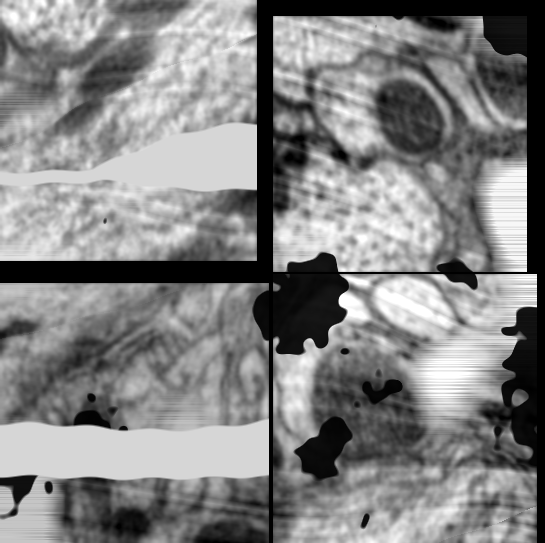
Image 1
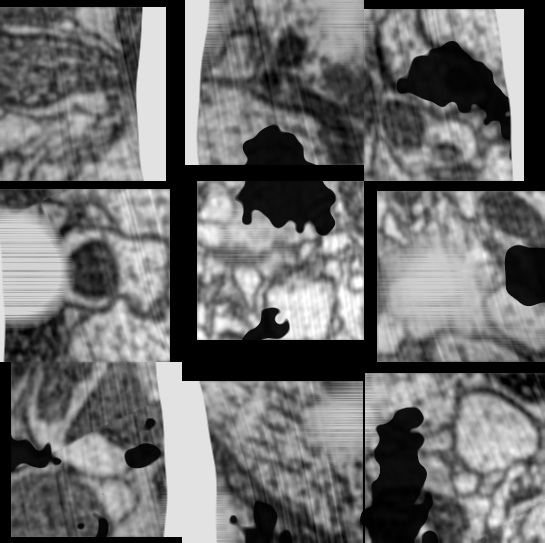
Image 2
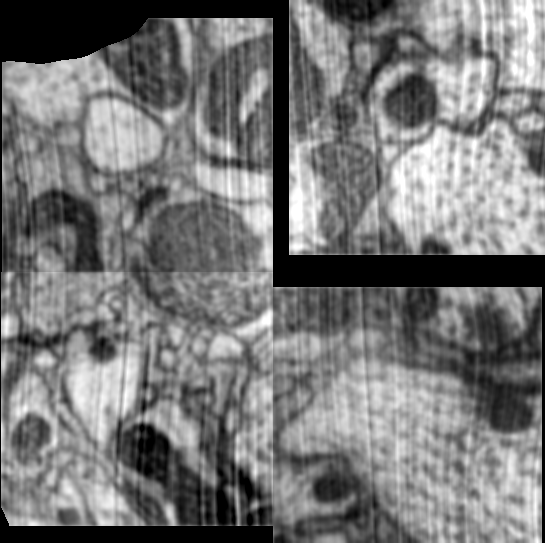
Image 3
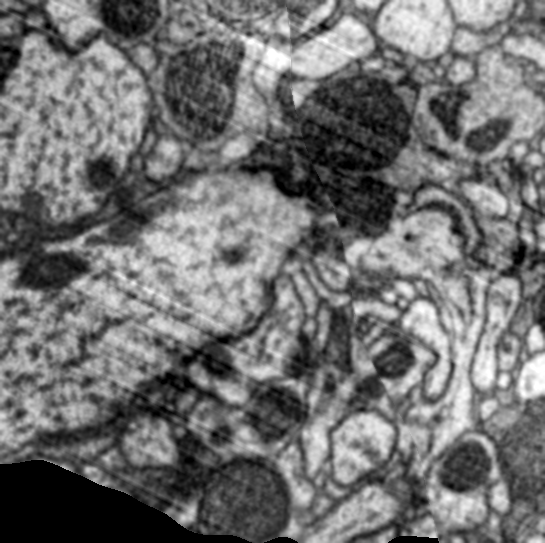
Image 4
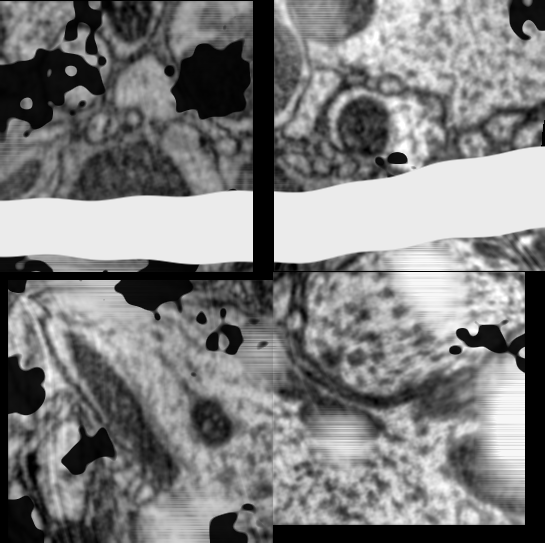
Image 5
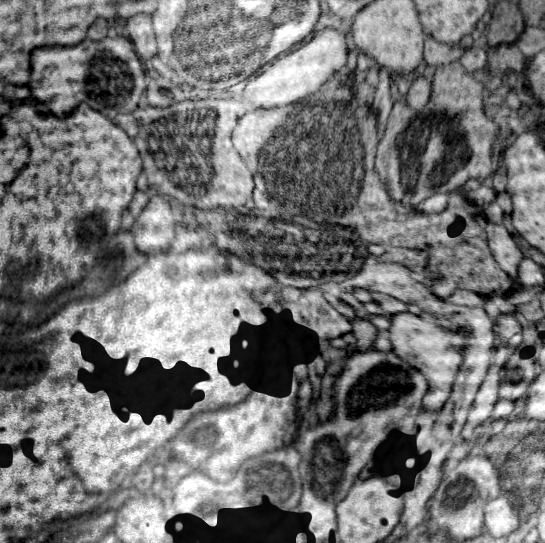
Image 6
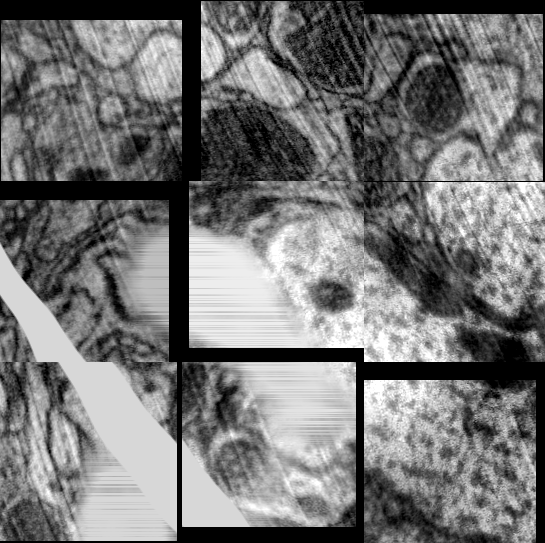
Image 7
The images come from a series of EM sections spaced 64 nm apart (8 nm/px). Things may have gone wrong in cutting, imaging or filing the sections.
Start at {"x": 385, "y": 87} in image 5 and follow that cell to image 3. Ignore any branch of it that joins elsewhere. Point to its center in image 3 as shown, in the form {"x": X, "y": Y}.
{"x": 406, "y": 42}

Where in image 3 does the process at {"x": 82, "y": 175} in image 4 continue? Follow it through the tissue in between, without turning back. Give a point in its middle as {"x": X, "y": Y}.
{"x": 475, "y": 210}

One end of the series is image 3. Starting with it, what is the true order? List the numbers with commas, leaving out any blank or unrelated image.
3, 2, 6, 4, 7, 1, 5

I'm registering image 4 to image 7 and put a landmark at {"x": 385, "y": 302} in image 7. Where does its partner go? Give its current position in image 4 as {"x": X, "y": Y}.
{"x": 184, "y": 236}

